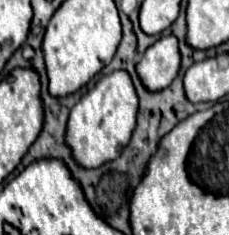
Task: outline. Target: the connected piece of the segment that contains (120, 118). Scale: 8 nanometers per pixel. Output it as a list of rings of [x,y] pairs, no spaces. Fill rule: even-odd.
[[[114,71],[104,75],[94,89],[90,89],[70,111],[66,127],[66,145],[72,151],[72,157],[80,167],[100,167],[116,159],[122,149],[128,145],[132,131],[136,127],[138,97],[132,85],[132,79],[126,71]]]

